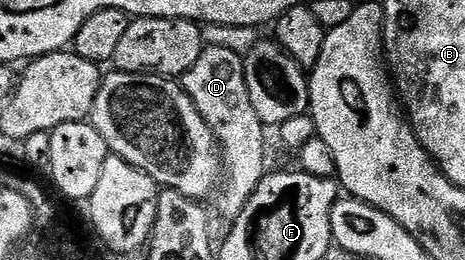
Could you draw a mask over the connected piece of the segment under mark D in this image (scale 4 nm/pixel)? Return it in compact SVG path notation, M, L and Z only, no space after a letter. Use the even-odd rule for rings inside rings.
M224 46L203 47L200 58L196 58L196 66L188 70L180 78L182 88L192 98L196 110L204 118L204 122L218 139L224 161L224 179L217 189L218 212L233 222L254 190L265 176L268 166L266 162L266 126L259 114L252 107L252 98L248 98L248 82L244 74L246 65L243 53L224 50Z

